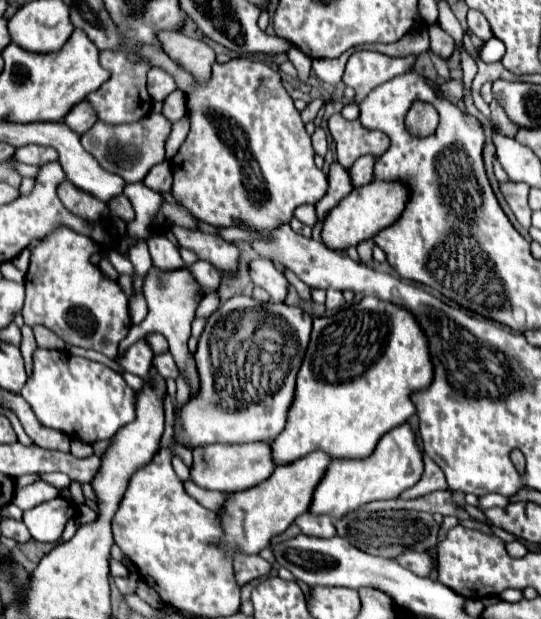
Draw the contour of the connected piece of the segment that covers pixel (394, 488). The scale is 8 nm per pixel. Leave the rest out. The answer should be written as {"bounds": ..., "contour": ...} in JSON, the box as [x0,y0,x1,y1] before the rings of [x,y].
{"bounds":[310,424,424,518],"contour":[[[402,424],[388,434],[384,434],[376,450],[364,460],[332,460],[326,476],[314,492],[310,512],[328,514],[340,518],[350,510],[356,510],[374,500],[398,498],[404,490],[412,488],[424,472],[422,450],[416,444],[416,432],[410,424]]]}

